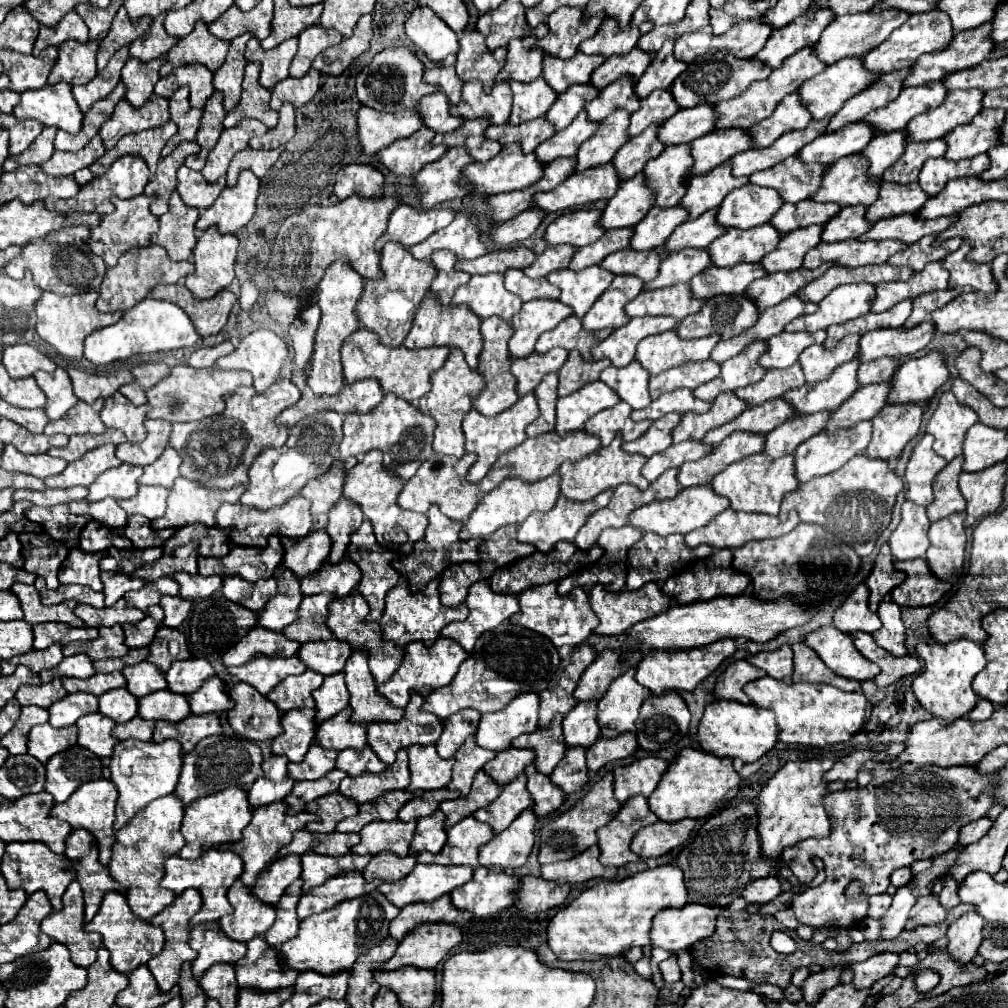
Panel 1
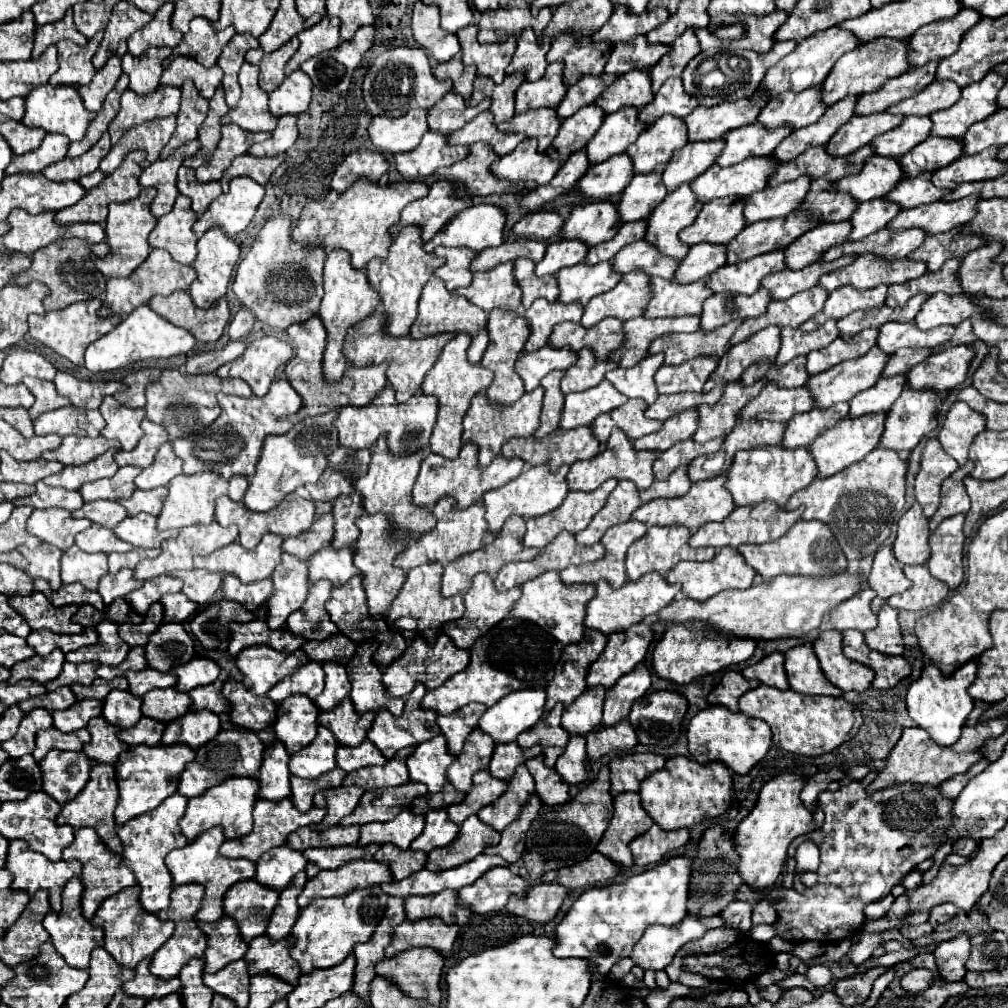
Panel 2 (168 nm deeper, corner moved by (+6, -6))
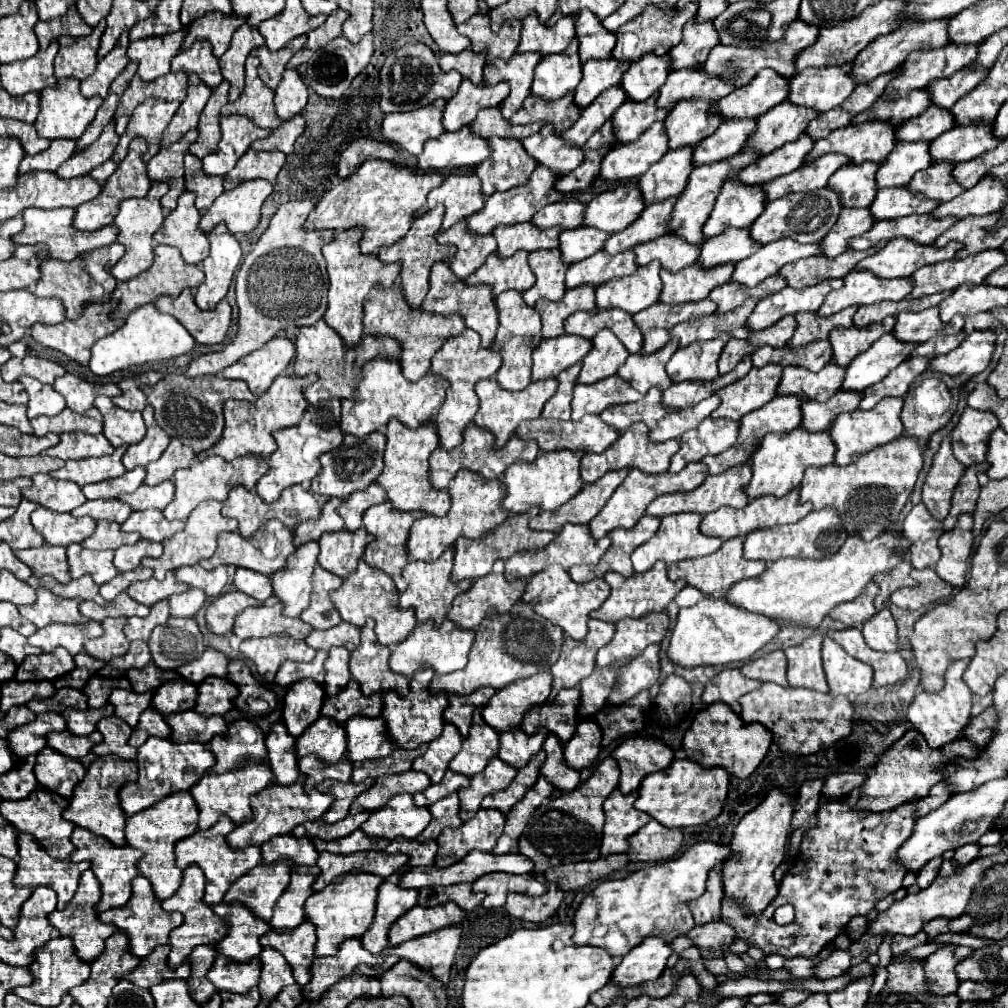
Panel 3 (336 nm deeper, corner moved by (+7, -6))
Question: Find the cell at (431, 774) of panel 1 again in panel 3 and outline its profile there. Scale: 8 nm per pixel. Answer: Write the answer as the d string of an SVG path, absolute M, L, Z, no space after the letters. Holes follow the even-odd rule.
M445 723L443 733L429 743L429 749L425 751L425 755L413 761L413 769L427 773L433 783L441 783L449 767L449 761L461 749L461 741L463 739L461 735L457 735L457 729L453 729L451 723Z

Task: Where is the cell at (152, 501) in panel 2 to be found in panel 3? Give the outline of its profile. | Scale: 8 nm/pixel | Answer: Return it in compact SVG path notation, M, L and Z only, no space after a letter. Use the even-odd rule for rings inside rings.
M165 481L161 485L149 487L149 485L141 485L137 491L133 493L125 493L119 499L129 503L135 511L143 511L143 509L165 509L171 499L175 495L175 483L173 481Z

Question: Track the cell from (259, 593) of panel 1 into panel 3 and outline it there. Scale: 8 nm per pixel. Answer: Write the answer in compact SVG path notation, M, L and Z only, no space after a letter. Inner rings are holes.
M237 569L235 577L233 577L233 587L253 599L257 599L259 603L263 603L265 599L269 599L273 595L273 587L271 587L271 579L261 575L261 573L255 573L255 571L249 571L249 569Z

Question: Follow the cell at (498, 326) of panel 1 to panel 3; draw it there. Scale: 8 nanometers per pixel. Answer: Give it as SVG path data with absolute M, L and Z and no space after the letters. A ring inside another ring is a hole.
M505 291L497 297L499 311L499 329L493 343L493 351L503 357L503 365L497 371L495 379L503 389L519 391L531 383L531 353L541 343L541 315L537 315L535 307L527 307L521 291Z

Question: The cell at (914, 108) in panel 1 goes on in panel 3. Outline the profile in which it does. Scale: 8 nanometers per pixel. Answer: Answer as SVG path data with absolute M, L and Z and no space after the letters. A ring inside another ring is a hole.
M965 67L951 77L935 79L927 87L927 91L931 93L933 105L945 107L945 109L953 107L953 103L957 103L957 99L961 99L965 93L969 93L973 87L977 87L977 83L981 83L987 73L989 71L981 71L981 69L969 71L969 67Z

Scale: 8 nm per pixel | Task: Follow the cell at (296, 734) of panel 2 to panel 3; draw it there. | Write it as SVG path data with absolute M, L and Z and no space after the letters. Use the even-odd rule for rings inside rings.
M301 679L287 689L283 697L283 719L293 737L299 737L305 727L317 721L325 691L313 679Z

